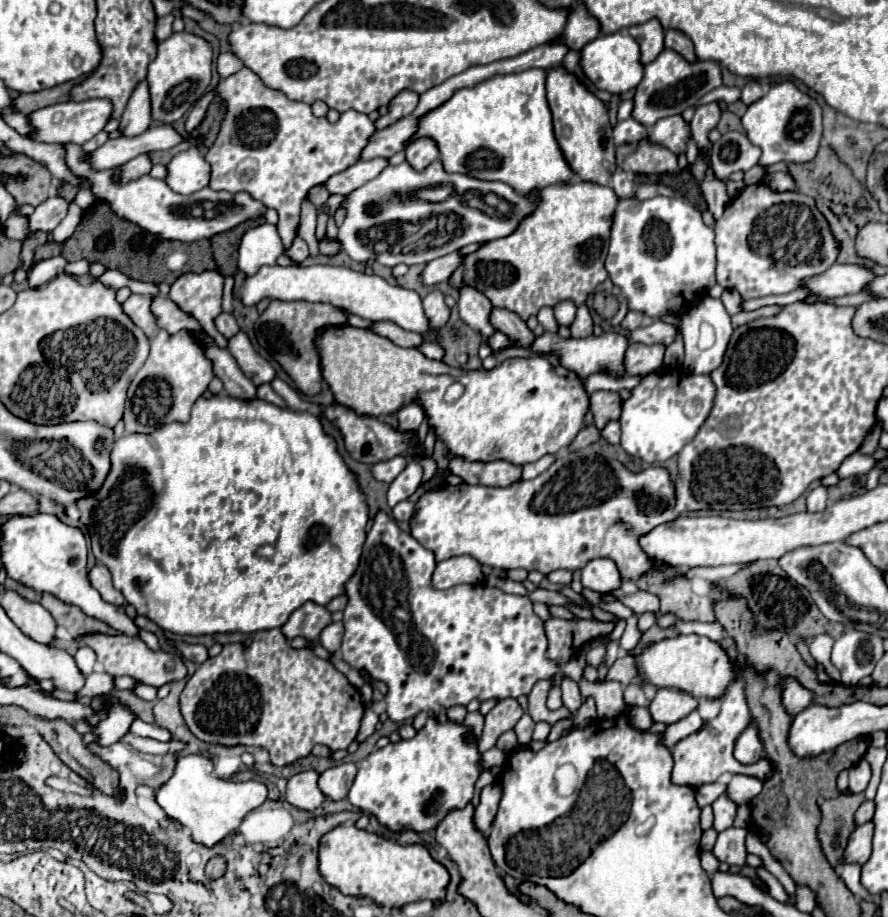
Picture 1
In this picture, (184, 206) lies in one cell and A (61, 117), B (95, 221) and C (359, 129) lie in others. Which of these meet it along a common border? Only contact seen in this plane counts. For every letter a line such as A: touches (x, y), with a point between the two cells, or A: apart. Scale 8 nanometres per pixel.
A: touches (72, 144)
B: touches (136, 224)
C: touches (240, 191)

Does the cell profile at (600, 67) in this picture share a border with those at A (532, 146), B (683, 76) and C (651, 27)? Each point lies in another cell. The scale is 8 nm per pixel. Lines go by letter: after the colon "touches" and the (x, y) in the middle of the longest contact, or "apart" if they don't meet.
A: apart
B: touches (639, 80)
C: touches (636, 45)

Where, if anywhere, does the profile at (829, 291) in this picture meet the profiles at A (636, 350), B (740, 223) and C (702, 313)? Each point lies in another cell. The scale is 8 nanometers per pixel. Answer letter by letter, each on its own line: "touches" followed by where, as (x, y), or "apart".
A: apart
B: touches (815, 274)
C: apart

